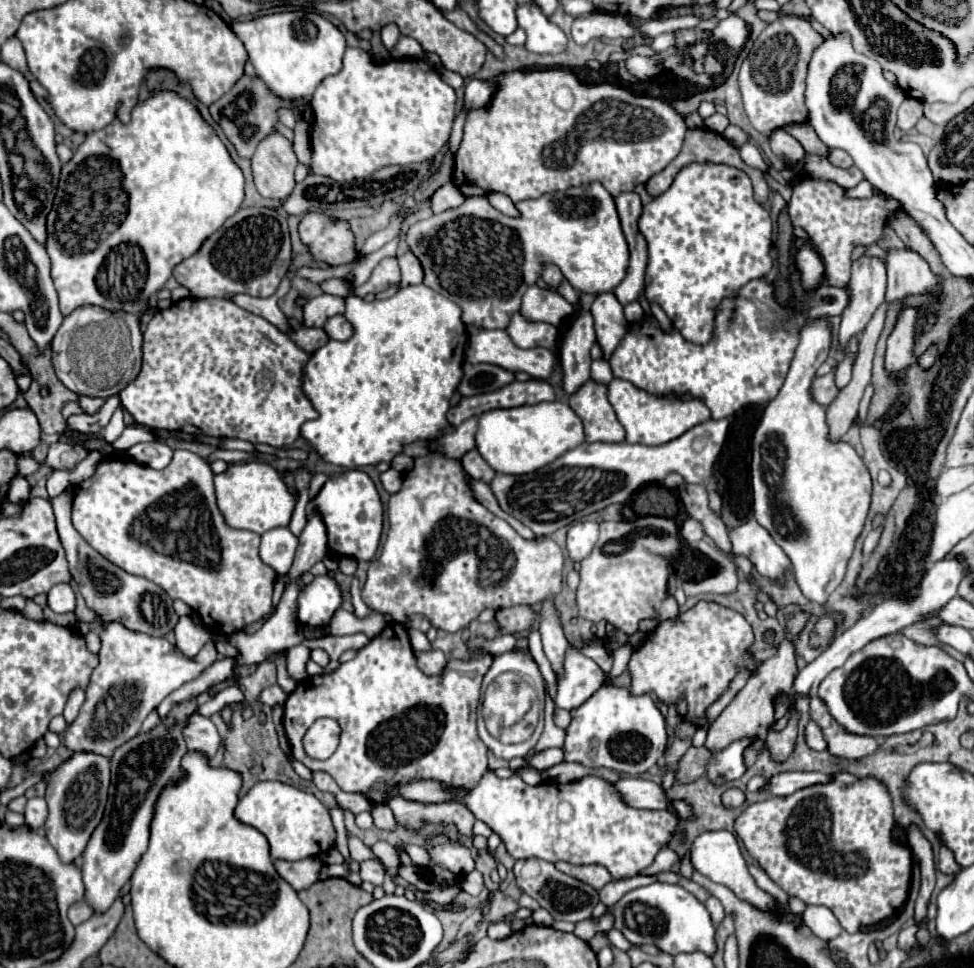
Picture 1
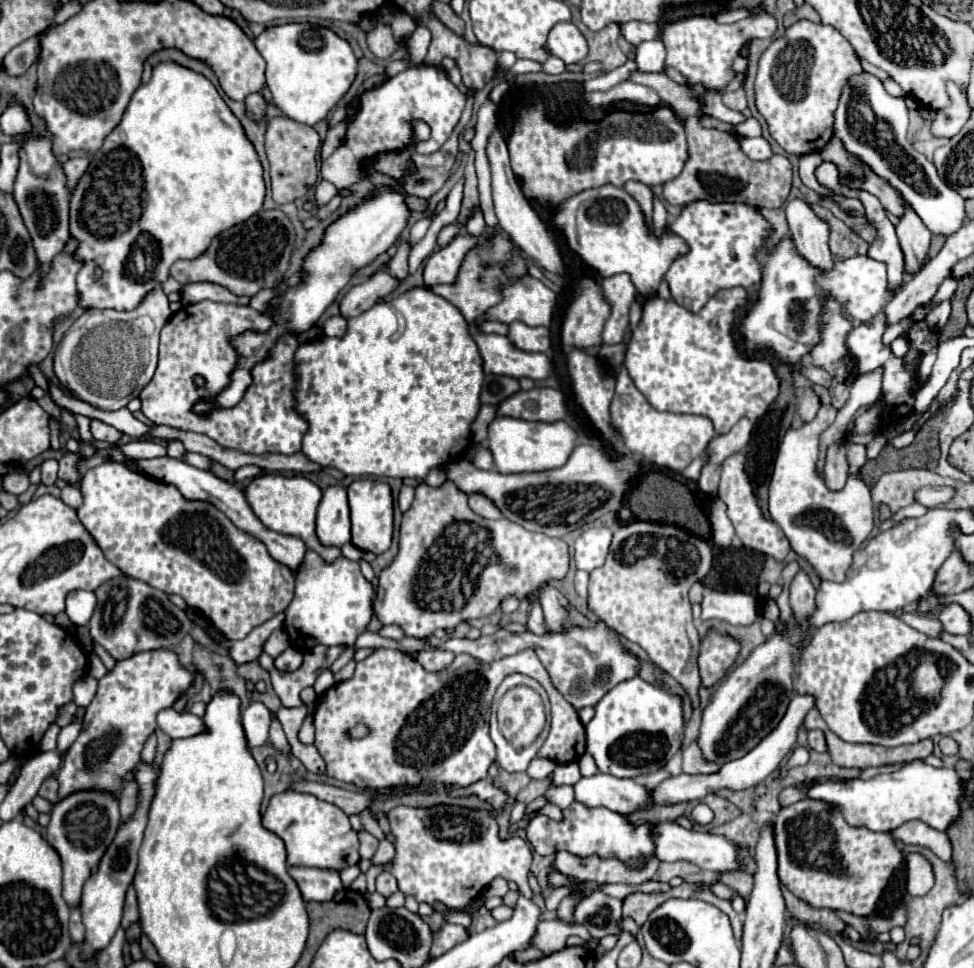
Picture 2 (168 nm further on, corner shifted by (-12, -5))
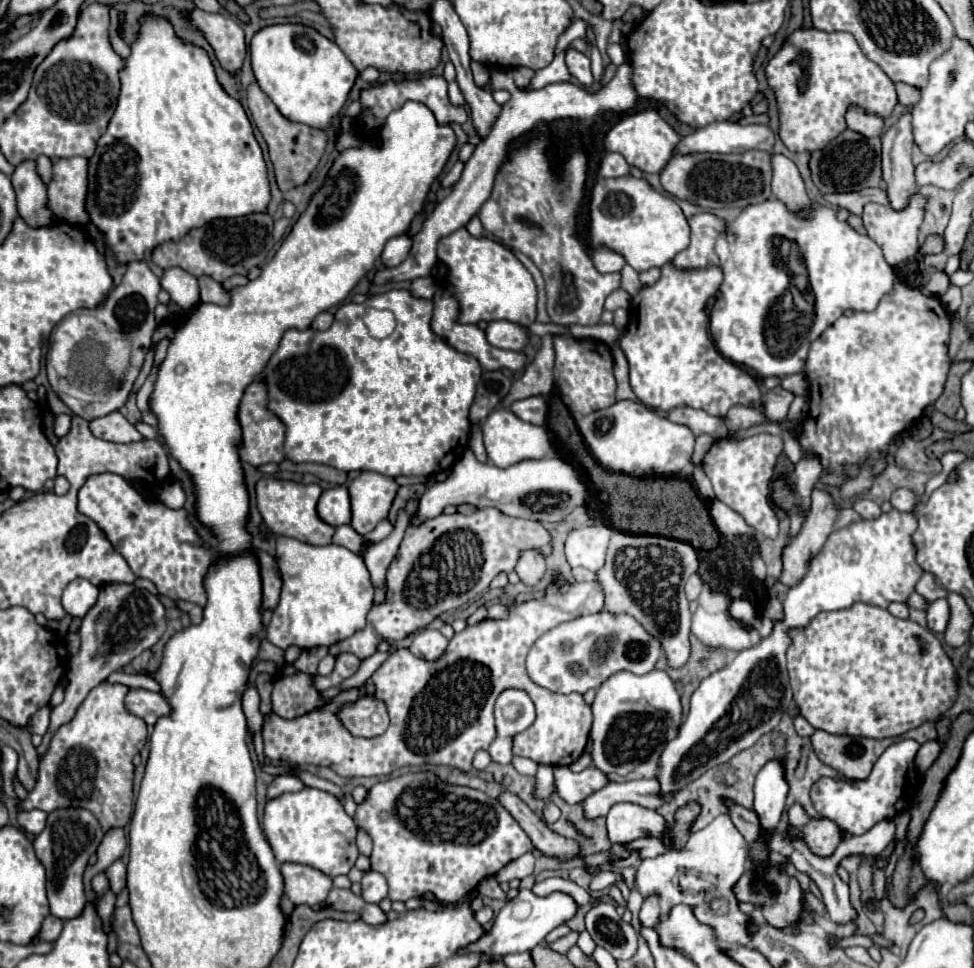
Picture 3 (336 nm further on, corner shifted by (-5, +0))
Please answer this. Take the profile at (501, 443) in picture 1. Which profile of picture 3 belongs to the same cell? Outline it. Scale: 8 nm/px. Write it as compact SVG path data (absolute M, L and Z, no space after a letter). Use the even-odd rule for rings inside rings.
M494 409L486 421L482 423L484 433L484 445L488 451L488 457L496 467L510 467L526 459L544 459L552 451L552 441L548 441L548 429L536 427L532 423L524 423L518 419L510 409Z

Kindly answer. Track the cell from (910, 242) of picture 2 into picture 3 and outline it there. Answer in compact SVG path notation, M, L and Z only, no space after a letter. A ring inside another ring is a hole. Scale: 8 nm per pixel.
M910 107L904 115L886 129L882 135L882 173L890 197L890 207L900 209L908 201L908 193L916 193L914 185L914 165L912 165L912 127L910 127Z

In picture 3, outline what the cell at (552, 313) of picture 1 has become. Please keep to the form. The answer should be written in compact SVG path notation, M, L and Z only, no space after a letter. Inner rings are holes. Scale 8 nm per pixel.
M460 227L438 241L436 253L438 261L446 267L446 283L454 289L454 297L460 305L460 323L476 325L480 321L504 319L518 325L530 325L536 321L536 283L510 249L486 235L474 237L466 227Z

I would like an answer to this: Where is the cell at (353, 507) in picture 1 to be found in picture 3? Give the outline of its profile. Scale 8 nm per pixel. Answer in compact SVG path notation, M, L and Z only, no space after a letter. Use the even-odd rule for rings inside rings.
M372 471L360 473L354 481L350 481L352 527L358 533L368 535L388 515L398 487L400 485L392 477Z

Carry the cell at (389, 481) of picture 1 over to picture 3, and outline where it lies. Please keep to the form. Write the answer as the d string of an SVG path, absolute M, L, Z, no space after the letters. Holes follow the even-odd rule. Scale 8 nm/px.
M400 511L398 521L394 525L394 531L384 541L366 549L364 563L370 571L370 581L372 581L374 587L380 587L380 589L386 587L386 571L388 571L392 559L398 553L398 545L400 545L402 537L404 537L404 531L408 527L408 519L410 519L410 515L406 511Z

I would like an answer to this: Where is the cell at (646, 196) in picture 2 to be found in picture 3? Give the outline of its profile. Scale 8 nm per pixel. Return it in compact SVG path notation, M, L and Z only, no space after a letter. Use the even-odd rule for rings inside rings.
M606 151L602 155L602 161L600 161L600 171L598 175L600 177L624 177L628 175L628 163L626 159L620 155L620 153L612 153L612 151Z

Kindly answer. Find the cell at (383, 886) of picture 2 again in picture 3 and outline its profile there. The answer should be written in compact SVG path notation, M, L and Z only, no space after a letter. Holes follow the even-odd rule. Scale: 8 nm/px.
M376 871L364 873L360 885L362 885L362 893L360 895L368 903L380 903L388 895L388 883L386 883L386 879L380 873L376 873Z

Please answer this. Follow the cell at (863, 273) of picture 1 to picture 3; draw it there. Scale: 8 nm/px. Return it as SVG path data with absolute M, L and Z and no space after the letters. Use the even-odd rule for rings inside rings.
M914 193L908 201L908 205L902 209L902 211L894 211L886 205L878 205L878 203L868 203L864 207L864 213L862 213L862 219L864 219L864 225L866 225L866 231L868 235L878 243L878 247L882 249L884 253L884 259L888 265L900 265L904 261L908 261L910 257L914 257L920 249L918 245L918 229L920 229L920 223L924 219L924 205L926 205L926 197L920 195L920 193Z

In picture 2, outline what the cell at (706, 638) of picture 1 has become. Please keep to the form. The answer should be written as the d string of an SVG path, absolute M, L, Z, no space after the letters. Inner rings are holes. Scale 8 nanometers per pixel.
M709 630L701 640L697 656L701 682L705 688L721 682L741 652L741 642L729 634Z

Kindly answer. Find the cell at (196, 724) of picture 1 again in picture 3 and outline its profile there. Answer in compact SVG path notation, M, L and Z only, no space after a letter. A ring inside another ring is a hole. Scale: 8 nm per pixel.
M128 689L124 705L132 715L144 719L148 725L154 725L158 717L168 713L168 703L164 697L148 689Z

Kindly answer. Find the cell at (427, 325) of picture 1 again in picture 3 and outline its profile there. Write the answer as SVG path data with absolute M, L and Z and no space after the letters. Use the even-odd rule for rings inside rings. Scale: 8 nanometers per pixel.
M408 289L372 295L364 303L344 303L326 331L288 329L264 369L268 409L284 423L284 453L292 463L324 463L340 471L376 471L386 477L436 475L450 469L468 449L468 411L482 369L474 357L456 353L430 329L432 301L416 299ZM368 307L394 313L396 327L386 339L374 339L362 321Z

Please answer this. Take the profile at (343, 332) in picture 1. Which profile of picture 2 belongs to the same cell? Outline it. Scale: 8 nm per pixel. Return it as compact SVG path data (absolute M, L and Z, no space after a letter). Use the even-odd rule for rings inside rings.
M333 316L333 318L329 318L321 328L323 328L325 336L341 338L341 336L347 332L347 320L345 320L343 316Z

